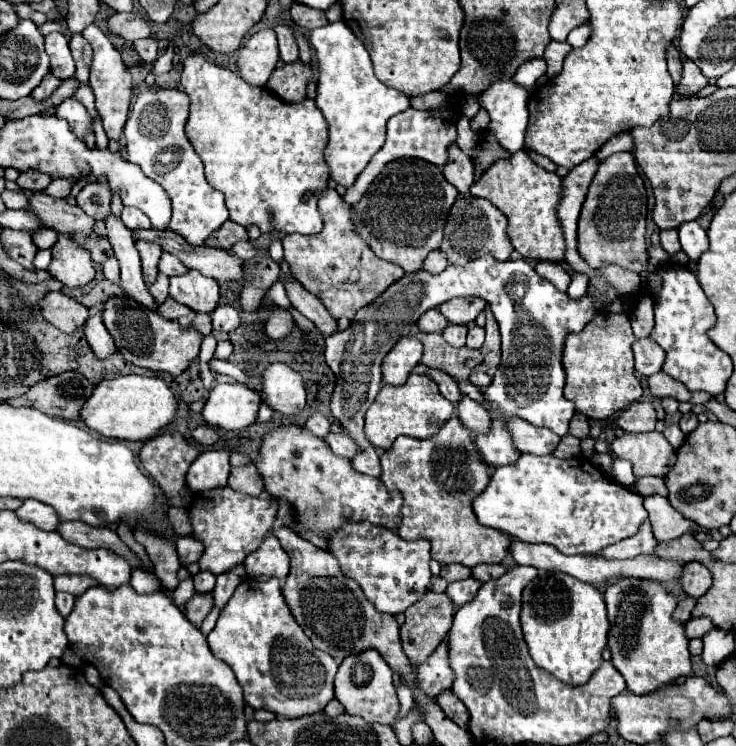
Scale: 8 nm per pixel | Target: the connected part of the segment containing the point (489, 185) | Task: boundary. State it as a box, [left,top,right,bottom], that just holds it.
[470,151,564,263]

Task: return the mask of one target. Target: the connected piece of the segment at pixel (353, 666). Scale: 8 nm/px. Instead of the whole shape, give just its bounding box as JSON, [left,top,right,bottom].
[334,649,400,725]

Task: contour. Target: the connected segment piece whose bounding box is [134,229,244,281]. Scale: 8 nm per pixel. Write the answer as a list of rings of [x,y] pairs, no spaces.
[[[140,229],[134,231],[138,239],[160,245],[164,251],[176,255],[188,269],[196,269],[218,281],[240,281],[244,277],[244,261],[218,247],[190,247],[180,235],[172,231]]]

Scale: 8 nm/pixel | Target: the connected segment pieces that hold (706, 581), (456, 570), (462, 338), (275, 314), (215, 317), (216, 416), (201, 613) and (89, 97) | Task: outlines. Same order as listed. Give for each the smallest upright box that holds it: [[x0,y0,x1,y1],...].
[[680,561,712,599],[440,563,472,583],[442,325,468,347],[266,307,292,339],[210,303,242,331],[202,383,260,429],[184,595,214,627],[74,83,98,121]]

